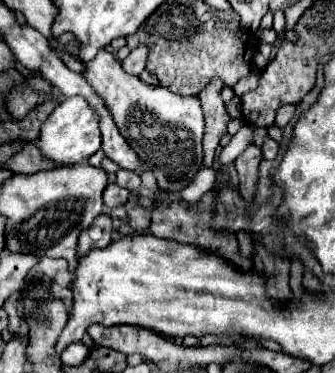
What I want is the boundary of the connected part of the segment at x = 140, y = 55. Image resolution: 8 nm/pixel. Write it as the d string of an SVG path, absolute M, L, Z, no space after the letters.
M137 46L135 50L131 50L131 54L121 62L123 64L123 70L133 74L133 76L139 76L145 68L145 60L147 60L147 54L149 54L149 46Z

